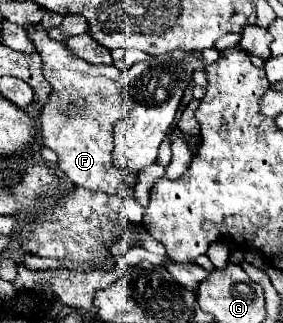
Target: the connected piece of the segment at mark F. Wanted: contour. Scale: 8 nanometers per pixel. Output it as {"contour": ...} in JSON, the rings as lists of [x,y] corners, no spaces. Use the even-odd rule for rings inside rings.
{"contour":[[[25,23],[23,29],[29,33],[33,45],[37,45],[37,51],[45,65],[45,77],[53,85],[53,97],[49,99],[49,105],[43,107],[39,117],[39,133],[43,145],[57,153],[59,169],[75,185],[85,187],[89,191],[117,193],[123,199],[125,209],[129,209],[129,221],[141,223],[143,207],[135,201],[133,189],[127,185],[129,175],[113,167],[113,129],[117,121],[121,121],[121,117],[125,117],[125,113],[135,106],[129,95],[130,80],[127,73],[119,71],[115,65],[87,63],[85,59],[77,57],[65,43],[45,37],[45,29],[35,23]],[[79,97],[87,99],[87,107],[83,109],[83,113],[77,117],[65,115],[67,105],[77,101]]]}

